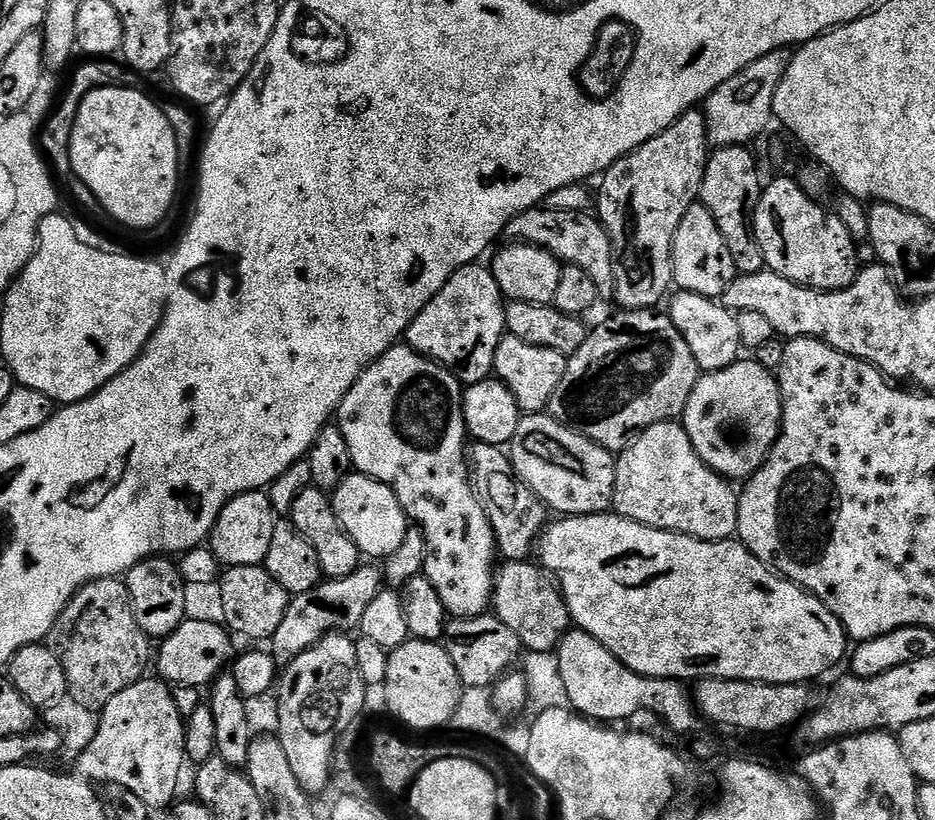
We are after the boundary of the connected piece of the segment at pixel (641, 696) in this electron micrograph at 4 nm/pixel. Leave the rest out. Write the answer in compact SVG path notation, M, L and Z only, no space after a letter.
M568 631L555 648L554 655L573 713L593 722L608 722L604 720L628 720L639 712L653 712L668 723L672 732L692 732L702 724L693 697L681 681L639 676L618 662L618 658L614 658L614 654L610 654L610 650L590 634Z

